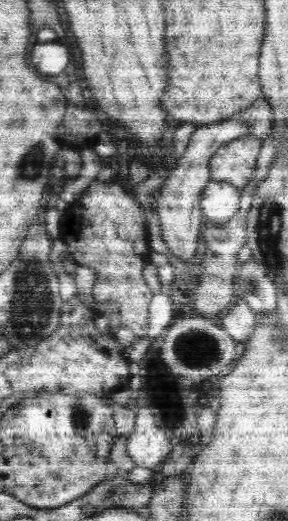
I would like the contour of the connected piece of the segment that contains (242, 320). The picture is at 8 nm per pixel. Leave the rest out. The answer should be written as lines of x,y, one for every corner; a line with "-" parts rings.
236,298
232,307
222,319
222,327
226,330
226,333
235,343
242,343
242,345
245,345
246,341
250,339
256,323
255,313
242,298

